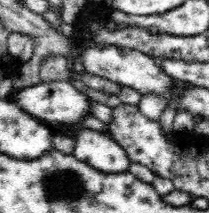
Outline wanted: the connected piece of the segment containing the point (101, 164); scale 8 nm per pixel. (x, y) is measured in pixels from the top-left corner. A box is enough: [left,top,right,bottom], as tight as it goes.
[74,136,132,173]

